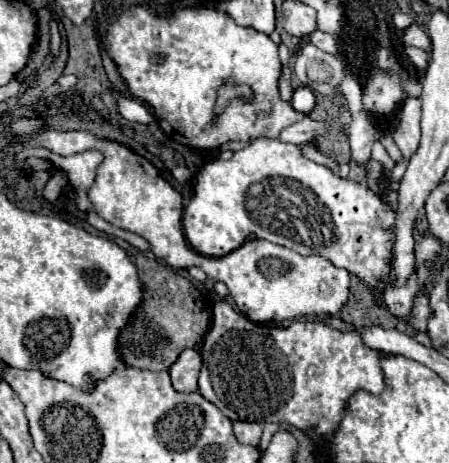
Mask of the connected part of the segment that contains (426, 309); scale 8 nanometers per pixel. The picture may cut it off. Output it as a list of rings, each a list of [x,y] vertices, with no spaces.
[[[420,294],[416,300],[414,300],[414,322],[412,326],[418,330],[418,332],[424,332],[428,330],[428,318],[432,316],[432,308],[430,308],[430,302],[428,302],[428,296],[426,294]]]

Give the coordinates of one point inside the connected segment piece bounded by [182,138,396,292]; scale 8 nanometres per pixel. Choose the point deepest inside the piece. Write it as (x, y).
(270, 190)

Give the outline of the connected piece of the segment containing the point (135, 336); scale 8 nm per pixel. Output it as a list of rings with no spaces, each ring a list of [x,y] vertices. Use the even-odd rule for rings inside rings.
[[[144,252],[128,254],[138,270],[138,278],[144,290],[142,304],[132,314],[128,324],[120,330],[118,354],[126,366],[140,370],[168,370],[182,350],[194,348],[208,332],[210,314],[202,294],[180,274],[160,264],[156,258]]]

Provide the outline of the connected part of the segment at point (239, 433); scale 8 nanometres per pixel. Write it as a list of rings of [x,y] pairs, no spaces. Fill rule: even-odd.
[[[234,422],[234,434],[240,444],[258,446],[262,438],[262,426],[256,422]]]

